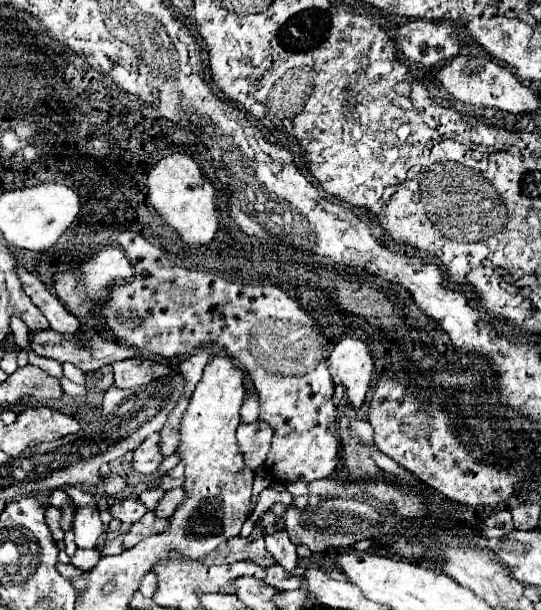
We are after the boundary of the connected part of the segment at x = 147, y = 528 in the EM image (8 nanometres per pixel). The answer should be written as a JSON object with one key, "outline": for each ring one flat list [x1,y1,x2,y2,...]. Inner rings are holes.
{"outline":[[147,511,147,515,135,523,133,533,131,533,131,543,125,543,125,549,131,549,131,547,133,547,137,541,141,541,145,535,151,537,151,535,155,535,155,533,167,531,167,525,169,525,169,519,155,517,153,511]]}

